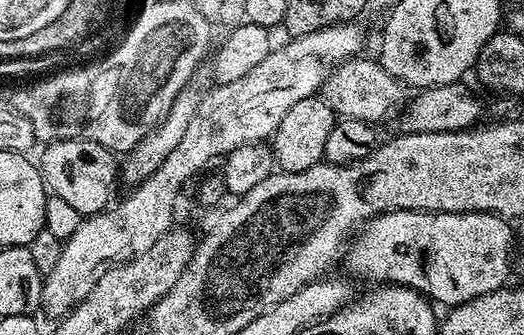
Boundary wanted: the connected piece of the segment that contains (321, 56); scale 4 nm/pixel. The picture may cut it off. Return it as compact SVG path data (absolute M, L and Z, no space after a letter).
M345 22L322 30L314 30L314 34L302 34L285 39L286 42L281 48L280 45L273 47L272 51L266 54L266 58L262 58L262 62L258 62L254 70L242 74L242 78L209 88L204 93L202 102L198 102L198 110L194 110L194 118L190 118L190 126L186 126L182 142L178 142L178 146L174 146L174 150L166 154L166 162L162 162L162 166L158 166L158 170L154 170L150 178L135 185L125 200L117 199L104 211L84 218L73 236L63 241L58 262L48 275L44 276L41 309L45 313L48 311L53 318L65 316L80 301L86 299L89 290L96 285L97 276L105 268L123 264L125 260L132 260L145 250L150 250L150 246L154 246L154 242L158 242L158 238L162 238L166 230L174 227L175 220L172 219L176 216L176 199L180 196L180 187L191 176L198 175L211 160L219 161L238 146L267 141L276 133L278 122L282 122L282 117L289 112L290 106L294 106L294 102L302 102L302 98L317 95L319 88L337 64L359 57L363 53L360 51L364 48L364 32L358 25L356 22Z

